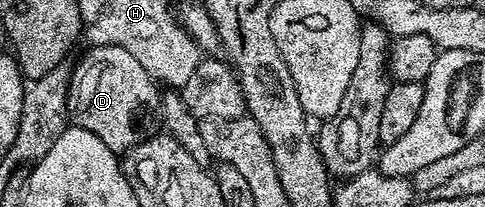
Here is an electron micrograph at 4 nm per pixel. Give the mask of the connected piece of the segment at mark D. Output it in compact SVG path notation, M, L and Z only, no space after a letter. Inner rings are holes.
M88 46L86 50L87 56L71 71L70 98L67 101L70 122L101 137L111 151L130 152L141 138L140 132L135 132L135 122L145 118L147 110L160 110L160 88L133 53L120 47Z

